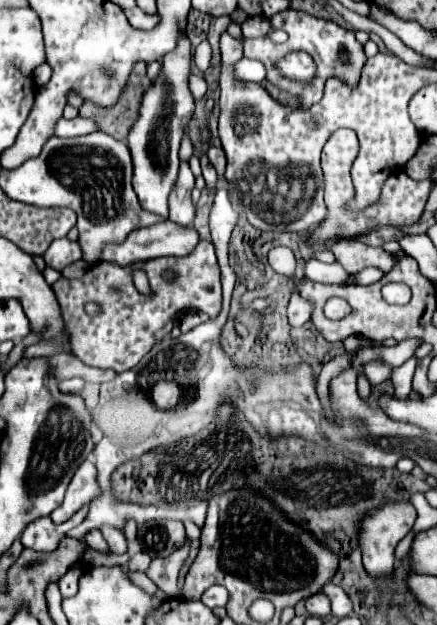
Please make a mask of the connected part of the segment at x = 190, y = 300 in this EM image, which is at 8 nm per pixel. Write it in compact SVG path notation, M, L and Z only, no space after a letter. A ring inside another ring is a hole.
M199 240L193 252L181 258L153 258L147 262L131 264L127 268L111 262L99 262L93 264L81 280L59 278L51 288L61 304L65 326L71 336L73 354L87 366L111 368L115 372L133 368L153 348L155 342L171 332L173 320L179 312L191 308L209 314L209 318L215 318L221 310L219 266L213 244L207 240ZM135 270L145 270L153 296L143 296L137 292L133 284ZM163 270L177 272L177 280L165 282L161 278ZM87 302L99 304L101 312L87 314Z

